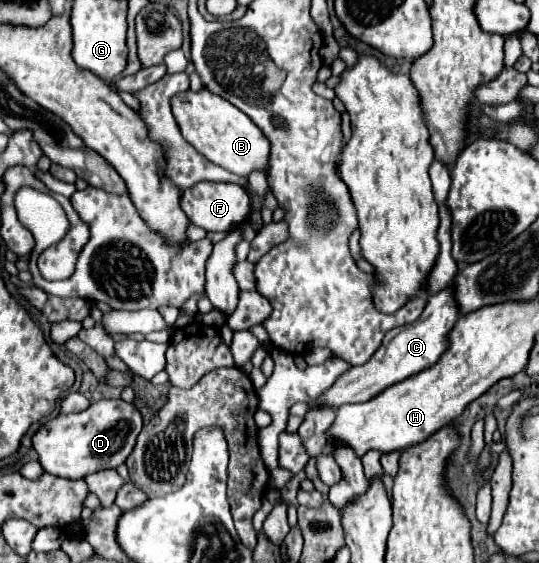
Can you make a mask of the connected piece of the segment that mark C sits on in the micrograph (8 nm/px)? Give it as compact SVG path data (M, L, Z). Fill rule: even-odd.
M445 288L439 294L429 296L429 302L427 302L425 310L421 312L419 320L415 320L413 324L397 326L391 332L387 332L379 350L365 364L353 366L349 372L339 376L339 380L311 406L331 404L337 408L337 406L351 404L351 402L365 402L365 400L371 400L373 396L377 396L379 392L383 392L385 388L389 388L391 384L397 384L397 382L429 368L445 352L447 332L451 332L451 328L455 326L457 316L459 316L459 310L455 308L455 298L453 298L451 288Z

